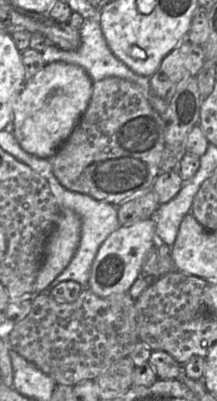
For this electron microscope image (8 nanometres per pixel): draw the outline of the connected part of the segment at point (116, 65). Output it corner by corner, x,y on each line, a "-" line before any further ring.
100,17
99,22
95,19
84,20
83,25
78,31
81,38
80,47
77,50
63,50
53,44
50,44
42,52
42,58
45,64
53,62
64,62
78,65
87,72
93,82
97,82
108,77
118,77
131,81
140,87
141,91
148,99
153,109
163,117
169,102
163,100
153,93
150,86
149,77
144,77
136,74
111,52
101,30

